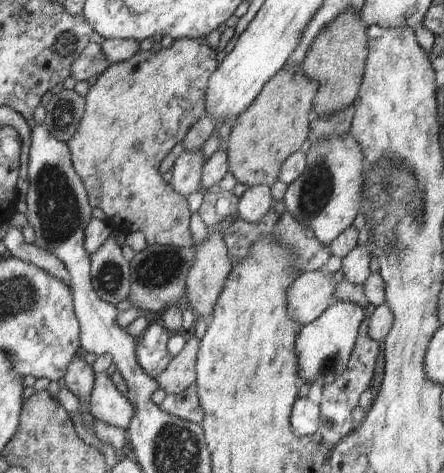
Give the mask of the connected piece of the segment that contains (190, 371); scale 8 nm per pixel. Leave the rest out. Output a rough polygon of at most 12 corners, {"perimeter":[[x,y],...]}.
{"perimeter":[[193,335],[155,379],[168,395],[196,382],[200,340]]}

